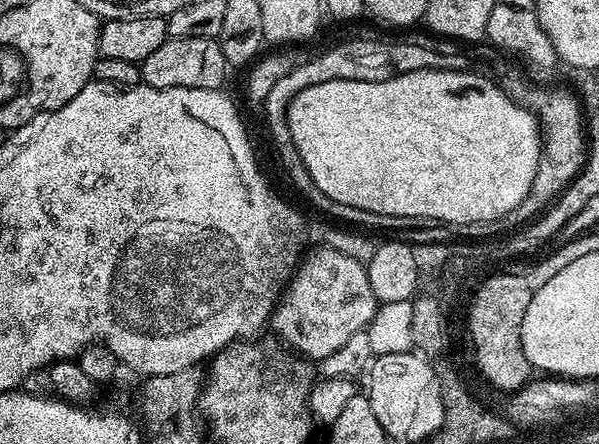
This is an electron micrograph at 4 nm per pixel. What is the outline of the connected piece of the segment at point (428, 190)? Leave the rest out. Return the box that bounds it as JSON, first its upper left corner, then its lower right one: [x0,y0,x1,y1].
[287,69,542,224]

